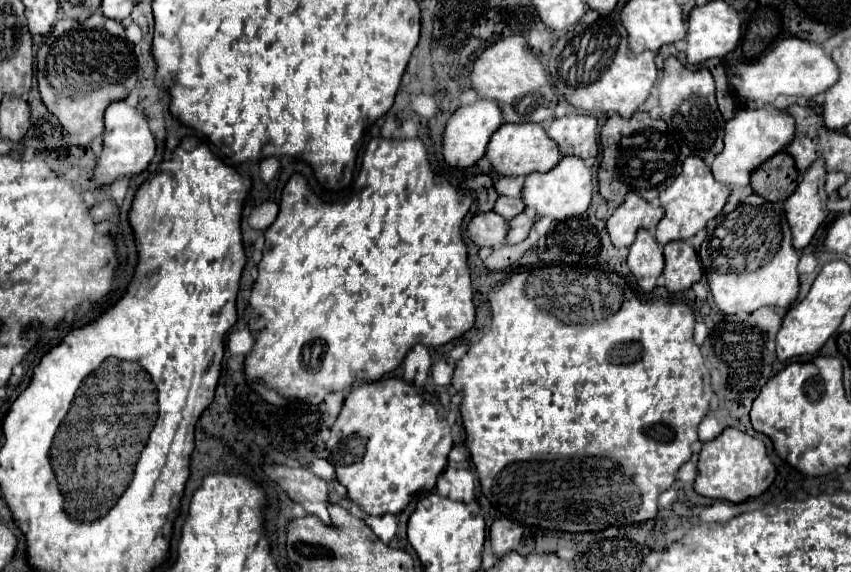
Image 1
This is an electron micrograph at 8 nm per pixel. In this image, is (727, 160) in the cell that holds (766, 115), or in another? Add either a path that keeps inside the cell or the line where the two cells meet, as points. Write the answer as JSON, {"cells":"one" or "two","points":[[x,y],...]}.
{"cells":"one","points":[[752,118],[732,151]]}

